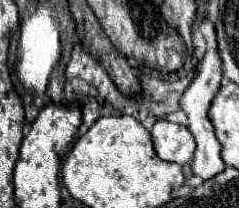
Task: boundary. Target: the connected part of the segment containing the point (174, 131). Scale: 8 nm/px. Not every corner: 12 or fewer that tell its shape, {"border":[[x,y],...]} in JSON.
{"border":[[155,122],[155,152],[161,160],[185,166],[195,140],[187,128]]}

